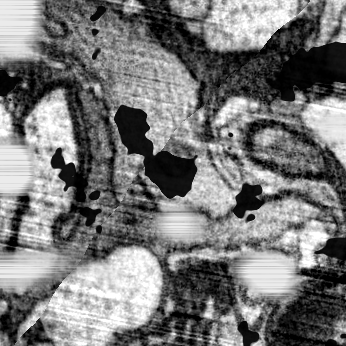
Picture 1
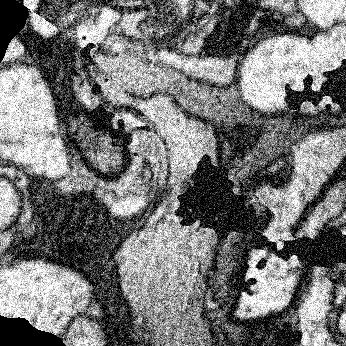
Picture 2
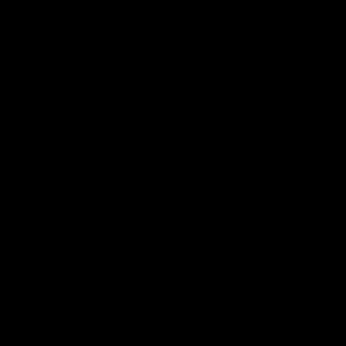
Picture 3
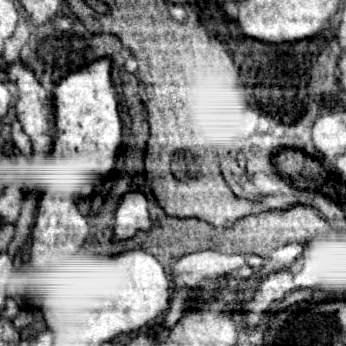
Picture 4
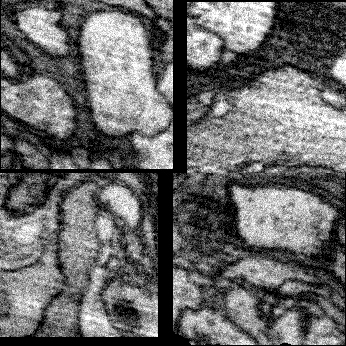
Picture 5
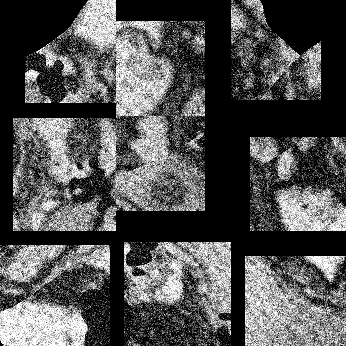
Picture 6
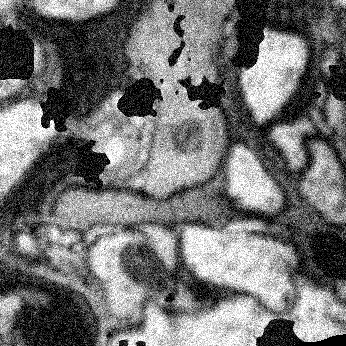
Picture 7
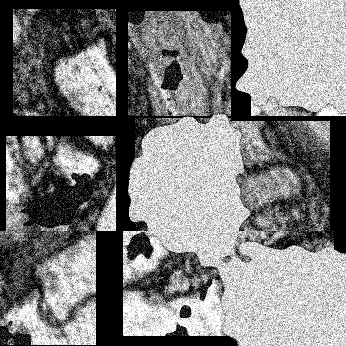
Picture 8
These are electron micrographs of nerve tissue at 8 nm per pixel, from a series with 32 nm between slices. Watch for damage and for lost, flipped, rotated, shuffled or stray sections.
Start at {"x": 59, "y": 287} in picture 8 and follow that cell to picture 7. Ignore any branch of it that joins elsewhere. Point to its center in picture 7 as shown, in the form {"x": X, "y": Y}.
{"x": 219, "y": 255}

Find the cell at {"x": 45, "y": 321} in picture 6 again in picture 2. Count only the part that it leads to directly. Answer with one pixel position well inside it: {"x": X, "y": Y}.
{"x": 14, "y": 122}

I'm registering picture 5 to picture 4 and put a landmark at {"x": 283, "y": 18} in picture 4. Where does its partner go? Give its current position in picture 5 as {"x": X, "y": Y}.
{"x": 252, "y": 9}

